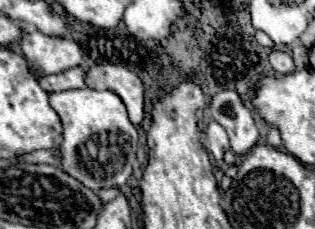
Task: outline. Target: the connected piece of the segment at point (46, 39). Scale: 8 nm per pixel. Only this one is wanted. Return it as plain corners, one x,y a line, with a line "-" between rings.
39,30
21,34
21,50
43,74
59,74
67,68
81,66
85,53
71,38
47,36

